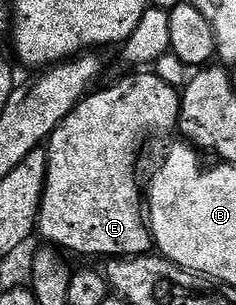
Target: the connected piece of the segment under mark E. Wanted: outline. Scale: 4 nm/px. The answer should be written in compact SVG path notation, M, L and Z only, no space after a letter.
M132 72L125 78L120 78L112 87L104 86L101 90L93 89L84 95L64 119L57 124L46 139L46 153L48 163L46 164L46 180L42 200L36 217L35 233L44 237L45 243L56 248L63 248L65 251L73 250L76 254L104 254L103 256L139 256L149 253L153 249L152 234L148 230L148 223L142 217L142 186L136 183L136 153L144 146L147 138L155 134L164 134L168 129L177 125L180 116L180 96L177 87L172 87L164 78L156 74L140 74L144 72Z

